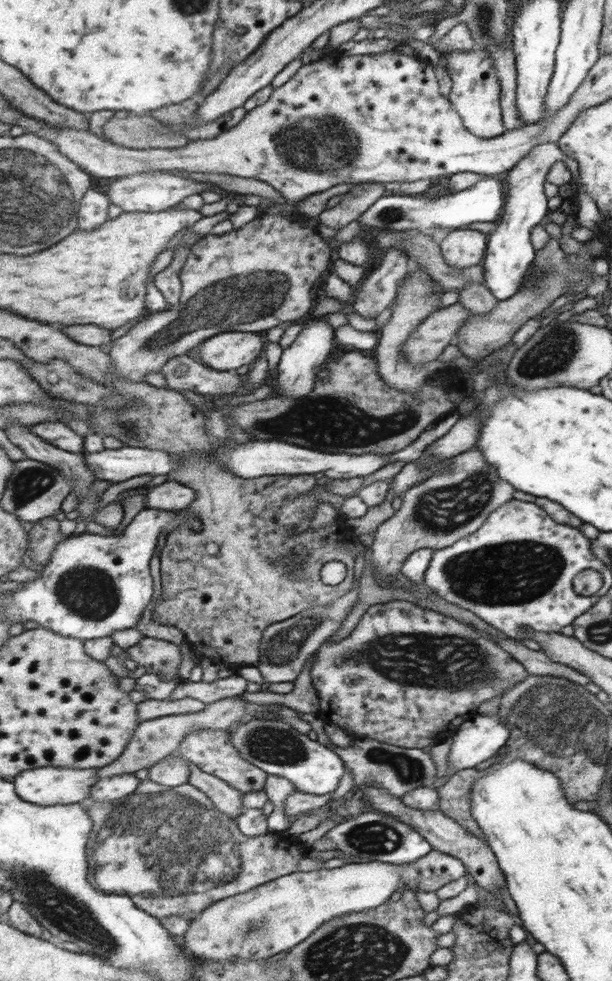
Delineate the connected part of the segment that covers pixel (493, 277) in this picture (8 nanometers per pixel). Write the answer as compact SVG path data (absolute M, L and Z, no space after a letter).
M553 142L537 144L532 152L522 161L503 174L508 198L503 209L503 217L497 221L494 232L488 236L488 250L485 253L485 262L482 270L484 286L496 297L498 301L507 300L515 294L523 282L523 274L533 260L533 248L529 244L529 232L533 226L537 226L543 216L547 214L545 196L543 196L543 182L549 168L559 161L563 152Z

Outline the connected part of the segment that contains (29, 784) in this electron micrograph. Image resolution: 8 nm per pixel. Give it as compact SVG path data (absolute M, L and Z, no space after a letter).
M53 766L26 770L14 777L16 793L29 802L43 806L85 803L90 800L92 788L98 781L98 772L99 769L65 769Z

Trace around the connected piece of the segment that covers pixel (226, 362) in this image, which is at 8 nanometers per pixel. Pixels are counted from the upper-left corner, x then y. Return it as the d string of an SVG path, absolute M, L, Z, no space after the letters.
M225 332L200 344L199 354L208 367L220 371L235 371L241 366L252 366L264 355L264 335L250 332Z

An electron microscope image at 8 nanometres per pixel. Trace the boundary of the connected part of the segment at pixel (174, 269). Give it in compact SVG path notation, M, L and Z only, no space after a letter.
M179 246L172 257L171 264L157 274L155 278L156 288L163 294L170 307L177 306L183 293L181 274L189 260L191 246Z

